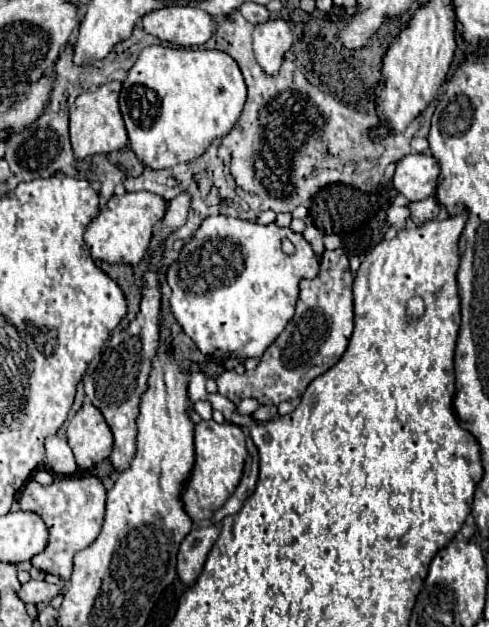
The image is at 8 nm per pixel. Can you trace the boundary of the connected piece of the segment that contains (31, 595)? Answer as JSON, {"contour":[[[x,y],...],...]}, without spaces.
{"contour":[[[30,580],[26,584],[22,584],[18,598],[24,604],[48,604],[56,594],[60,594],[60,588],[48,582],[40,582],[40,580]]]}

